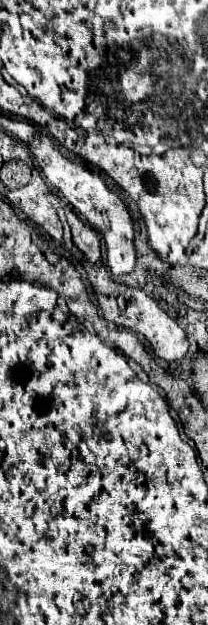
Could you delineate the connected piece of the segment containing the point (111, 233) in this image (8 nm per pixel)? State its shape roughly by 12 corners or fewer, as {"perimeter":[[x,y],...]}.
{"perimeter":[[22,120],[16,138],[80,218],[112,274],[136,268],[134,224],[106,182]]}

